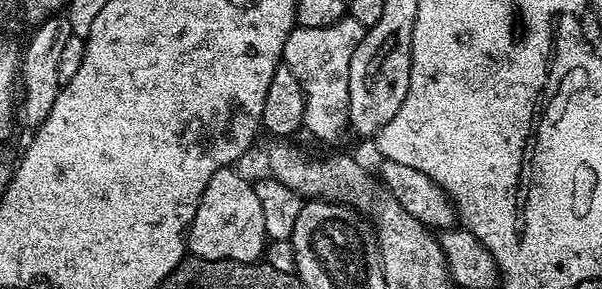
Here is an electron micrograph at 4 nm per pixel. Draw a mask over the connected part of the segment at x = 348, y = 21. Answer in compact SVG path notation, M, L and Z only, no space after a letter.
M348 16L340 18L335 24L327 24L325 28L303 28L297 26L287 36L287 44L283 55L283 65L295 72L295 80L305 93L305 121L304 129L310 130L317 138L333 138L341 129L346 129L349 121L349 69L351 56L355 56L355 48L359 40L363 40L366 27L359 24L359 20Z

